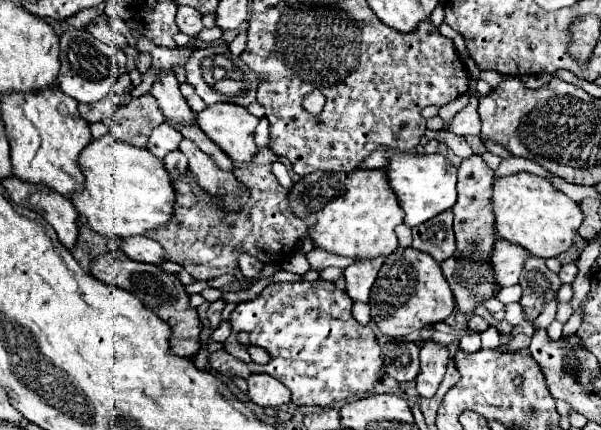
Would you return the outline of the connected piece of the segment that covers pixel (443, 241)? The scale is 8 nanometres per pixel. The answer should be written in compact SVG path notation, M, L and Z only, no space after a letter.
M442 211L438 217L412 227L412 247L432 255L436 261L450 257L456 249L452 233L452 211Z

